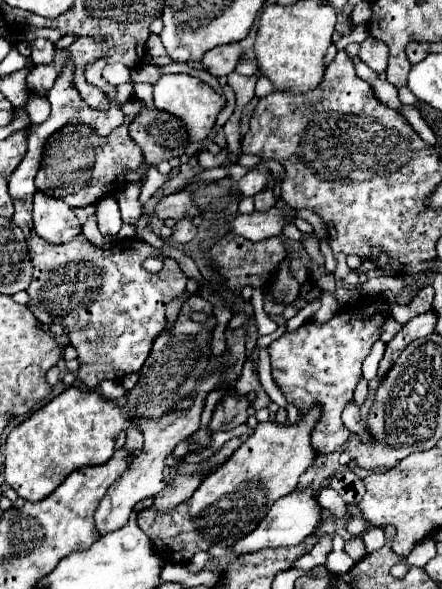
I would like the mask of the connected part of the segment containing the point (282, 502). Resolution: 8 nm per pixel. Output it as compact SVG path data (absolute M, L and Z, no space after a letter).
M307 486L301 492L295 490L289 496L279 498L267 512L267 516L261 520L261 524L253 530L253 534L247 534L245 538L241 538L241 542L237 542L231 550L235 554L245 554L245 552L257 552L263 548L277 548L277 546L297 546L301 544L301 540L305 540L307 536L315 534L315 530L321 524L321 512L323 508L319 506L313 488Z

